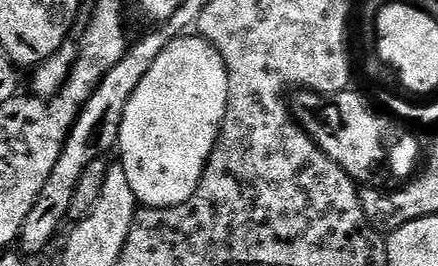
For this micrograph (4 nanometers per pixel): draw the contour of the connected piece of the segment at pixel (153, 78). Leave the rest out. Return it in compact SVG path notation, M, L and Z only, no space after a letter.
M180 37L171 42L165 53L153 61L153 69L145 73L145 81L137 85L133 97L129 97L129 105L125 105L117 144L118 162L125 169L125 177L129 177L129 189L133 189L136 204L143 207L172 207L193 197L227 112L229 73L225 61L215 44L202 37L191 38Z

